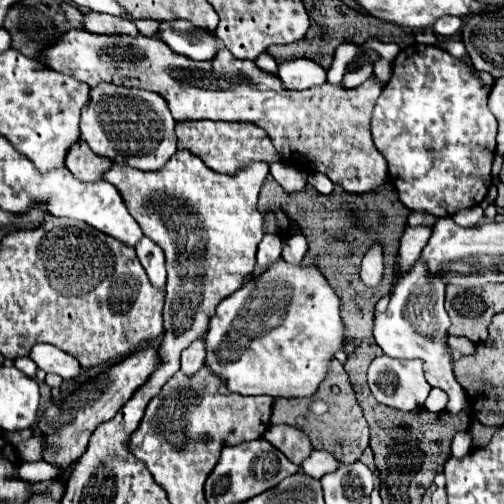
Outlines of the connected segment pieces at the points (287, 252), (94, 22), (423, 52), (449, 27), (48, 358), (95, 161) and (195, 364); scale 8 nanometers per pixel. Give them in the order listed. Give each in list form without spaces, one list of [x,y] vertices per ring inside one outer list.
[[[296,234],[282,241],[282,257],[289,263],[300,263],[307,249],[308,242],[302,234]]]
[[[88,13],[84,19],[84,27],[98,35],[130,35],[138,37],[138,29],[134,21],[128,19],[114,19],[114,15],[102,13]]]
[[[410,45],[394,59],[394,71],[372,113],[372,137],[388,161],[390,181],[400,201],[414,211],[450,217],[460,209],[476,207],[492,185],[492,159],[496,155],[496,119],[488,109],[488,91],[466,63],[436,45]]]
[[[442,17],[434,23],[434,33],[440,37],[452,37],[462,29],[464,21],[460,17]]]
[[[46,343],[46,345],[34,345],[30,351],[30,357],[36,361],[36,365],[46,373],[56,373],[62,379],[74,379],[80,373],[80,363],[72,355],[66,355],[66,351]]]
[[[80,139],[70,149],[70,153],[66,157],[66,167],[80,181],[102,181],[106,171],[112,167],[112,161],[92,153],[92,149],[86,145],[86,141]]]
[[[198,339],[198,341],[194,341],[188,349],[184,349],[182,351],[182,355],[180,355],[180,371],[184,373],[184,375],[194,375],[194,371],[198,371],[200,367],[202,367],[202,363],[204,363],[204,341],[202,339]]]

